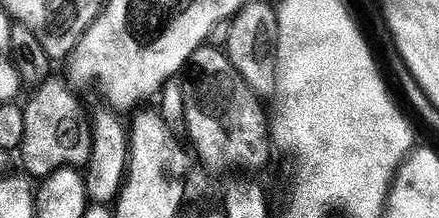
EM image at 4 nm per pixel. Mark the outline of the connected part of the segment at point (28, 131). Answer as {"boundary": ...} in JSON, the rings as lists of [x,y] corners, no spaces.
{"boundary":[[[47,79],[33,92],[34,97],[24,103],[24,141],[20,156],[26,166],[25,174],[35,175],[38,181],[57,171],[85,168],[94,151],[92,127],[90,131],[90,123],[78,105],[78,97],[59,79]]]}

